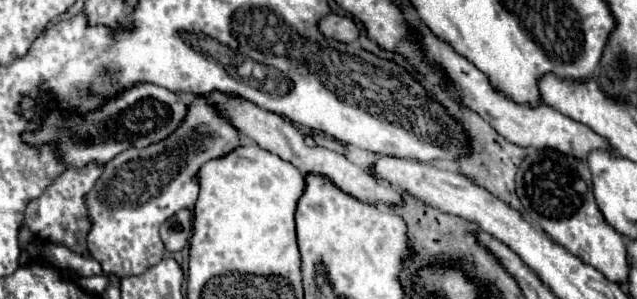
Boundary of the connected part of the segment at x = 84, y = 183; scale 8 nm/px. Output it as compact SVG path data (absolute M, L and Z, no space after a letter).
M89 164L83 170L65 170L39 198L31 200L25 210L25 224L31 228L31 232L37 234L39 238L61 242L61 244L69 246L71 250L87 256L85 236L87 236L91 224L87 220L87 208L85 208L83 196L85 196L85 192L89 192L93 188L101 170L103 168L95 166L95 164Z

